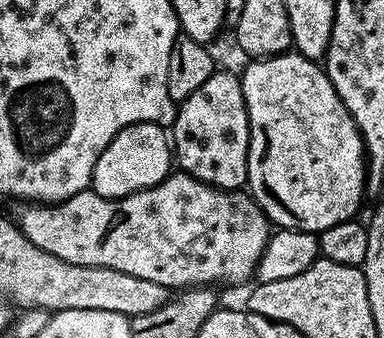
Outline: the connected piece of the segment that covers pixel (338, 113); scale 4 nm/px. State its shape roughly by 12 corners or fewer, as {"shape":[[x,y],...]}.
{"shape":[[249,62],[248,182],[319,233],[366,199],[358,125],[319,62]]}

